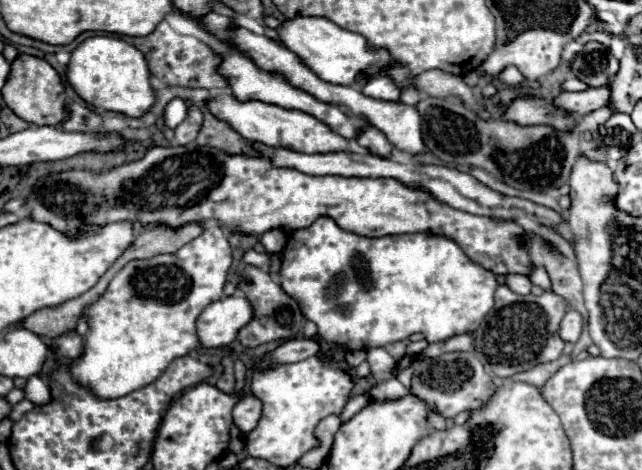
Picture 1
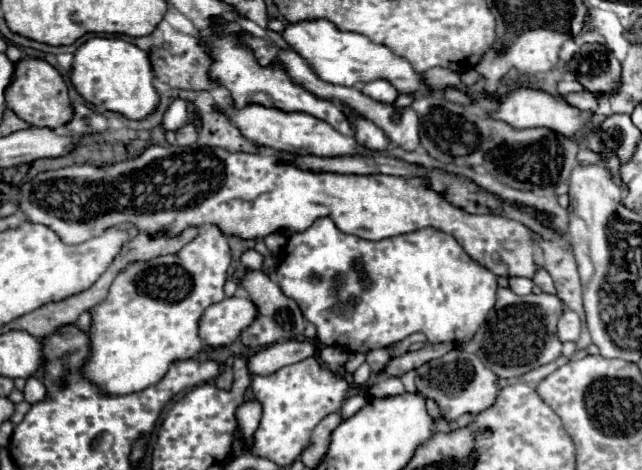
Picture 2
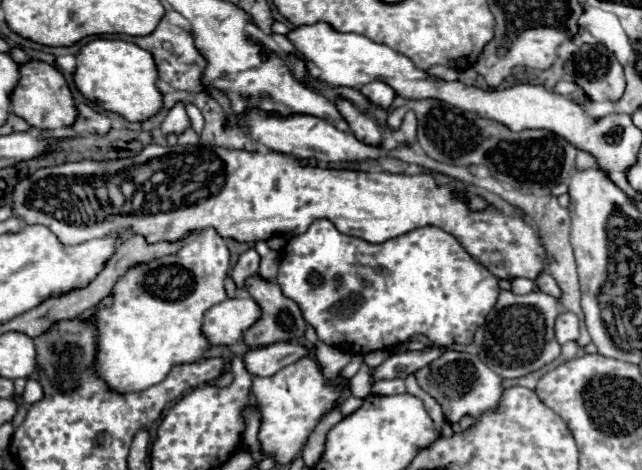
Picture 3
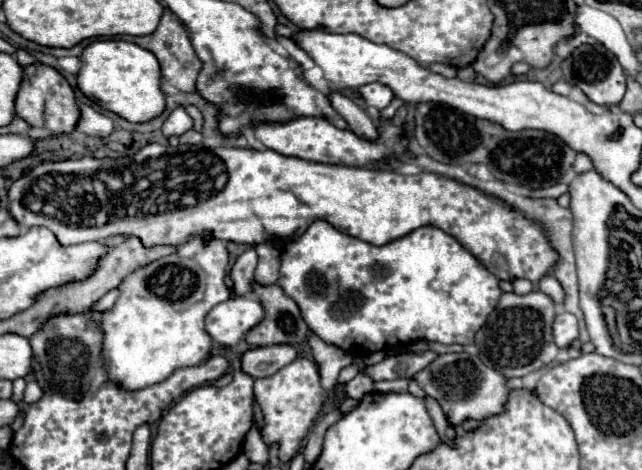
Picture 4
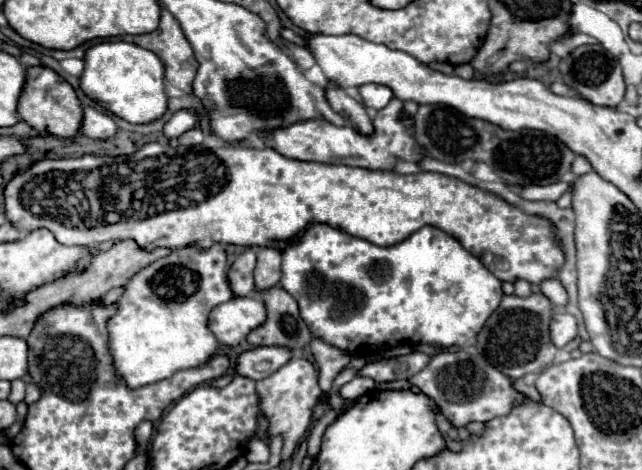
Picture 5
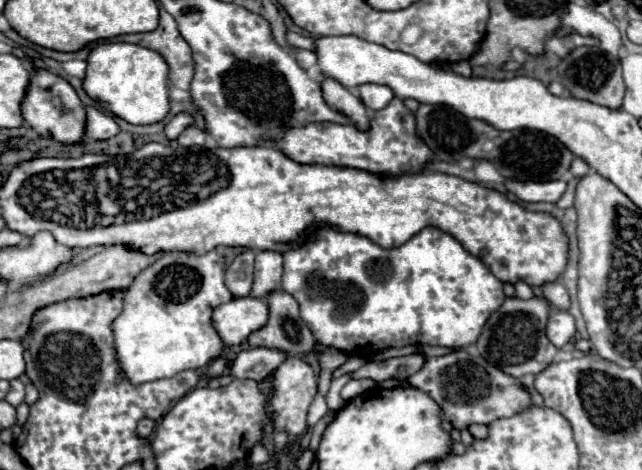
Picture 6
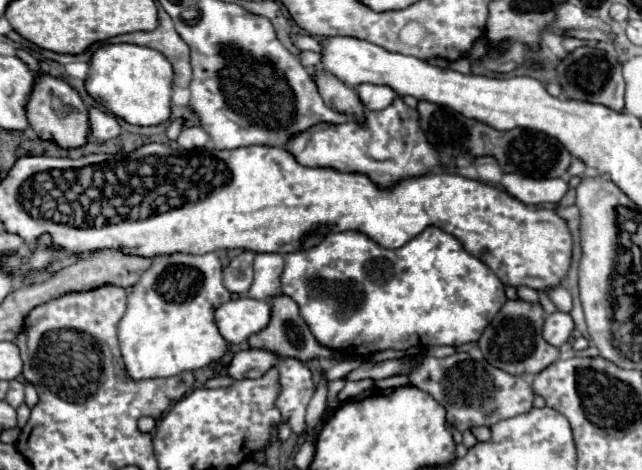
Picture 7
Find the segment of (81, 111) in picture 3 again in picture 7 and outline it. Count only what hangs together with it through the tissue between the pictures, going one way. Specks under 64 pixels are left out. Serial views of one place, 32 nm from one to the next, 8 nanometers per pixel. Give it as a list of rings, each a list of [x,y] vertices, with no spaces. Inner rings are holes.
[[[90,108],[88,116],[90,116],[90,136],[92,138],[110,140],[110,138],[116,138],[122,134],[122,128],[112,114],[106,114],[98,108]]]

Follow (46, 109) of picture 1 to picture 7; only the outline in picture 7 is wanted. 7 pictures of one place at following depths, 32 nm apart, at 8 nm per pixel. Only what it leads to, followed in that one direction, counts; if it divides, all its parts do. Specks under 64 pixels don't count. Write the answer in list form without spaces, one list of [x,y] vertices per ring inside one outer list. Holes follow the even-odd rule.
[[[46,72],[34,80],[34,88],[26,104],[26,116],[28,116],[28,124],[40,138],[54,140],[56,144],[64,148],[76,148],[76,146],[86,144],[86,138],[90,134],[88,110],[84,102],[80,100],[78,92],[68,82],[54,78]]]

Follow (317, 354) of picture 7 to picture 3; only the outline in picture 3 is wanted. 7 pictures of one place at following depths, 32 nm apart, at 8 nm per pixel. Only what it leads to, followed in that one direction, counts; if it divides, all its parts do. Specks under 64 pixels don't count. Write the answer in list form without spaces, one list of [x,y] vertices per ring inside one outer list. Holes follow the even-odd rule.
[[[252,274],[246,282],[244,282],[248,294],[256,300],[256,304],[262,310],[262,316],[244,332],[244,342],[250,348],[260,348],[260,346],[268,346],[274,342],[296,342],[304,336],[306,330],[306,322],[302,318],[302,312],[298,308],[298,304],[290,298],[286,298],[280,290],[280,286],[272,280],[264,280],[260,274]]]

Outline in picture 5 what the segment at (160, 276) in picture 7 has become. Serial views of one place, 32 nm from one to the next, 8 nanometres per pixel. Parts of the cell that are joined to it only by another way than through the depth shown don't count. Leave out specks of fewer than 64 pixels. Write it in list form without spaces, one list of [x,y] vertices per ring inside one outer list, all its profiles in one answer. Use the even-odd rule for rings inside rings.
[[[212,244],[212,248],[176,248],[172,254],[152,262],[128,280],[122,296],[118,298],[118,308],[114,316],[108,318],[108,348],[112,356],[112,366],[116,376],[120,376],[128,388],[140,388],[144,384],[154,384],[170,378],[174,372],[184,368],[196,368],[208,362],[218,348],[218,340],[208,330],[208,314],[214,306],[228,302],[232,290],[226,284],[226,252],[222,244]]]

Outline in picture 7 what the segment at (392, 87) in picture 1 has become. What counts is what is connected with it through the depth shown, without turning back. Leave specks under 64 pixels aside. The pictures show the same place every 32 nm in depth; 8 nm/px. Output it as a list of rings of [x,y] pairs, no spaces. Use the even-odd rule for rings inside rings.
[[[360,84],[356,90],[358,90],[358,96],[360,96],[362,104],[368,110],[382,110],[396,98],[396,92],[392,92],[392,88],[388,88],[388,86]]]

